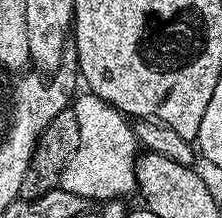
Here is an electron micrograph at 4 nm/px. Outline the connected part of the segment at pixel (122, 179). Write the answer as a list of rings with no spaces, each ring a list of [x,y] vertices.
[[[88,92],[78,93],[71,103],[71,108],[75,112],[75,120],[79,120],[79,148],[75,148],[75,156],[71,156],[67,168],[63,168],[60,189],[75,192],[75,196],[83,196],[90,200],[124,199],[125,194],[134,193],[137,190],[139,147],[126,115],[99,96]]]

